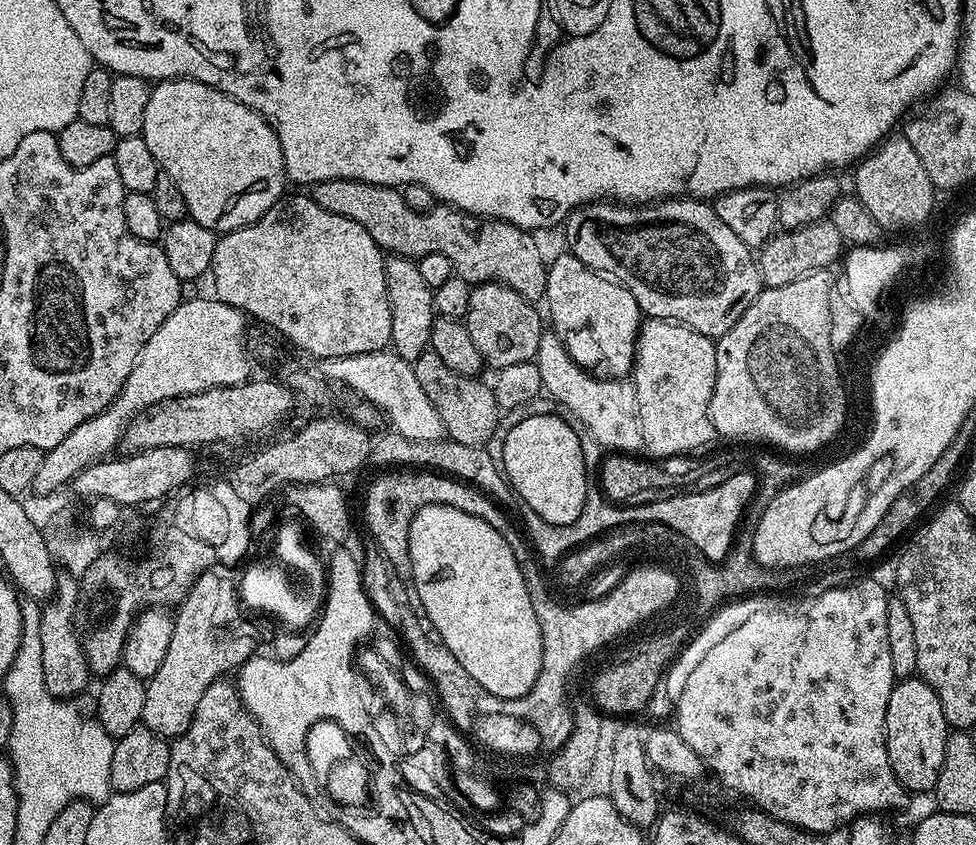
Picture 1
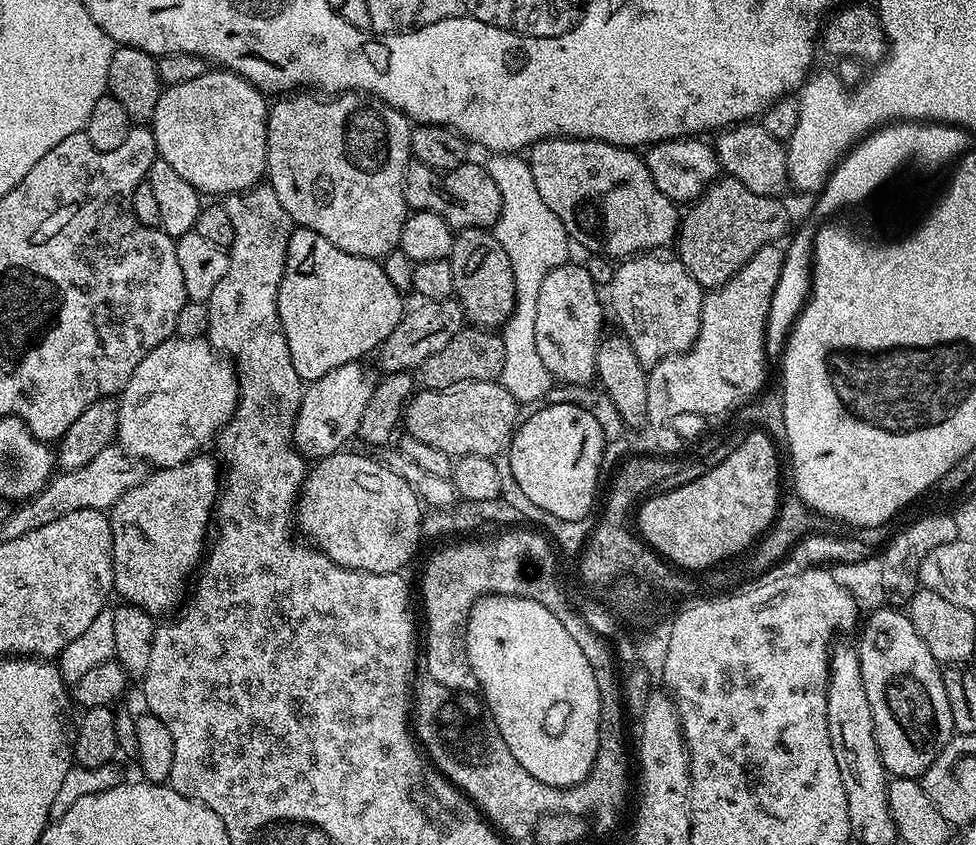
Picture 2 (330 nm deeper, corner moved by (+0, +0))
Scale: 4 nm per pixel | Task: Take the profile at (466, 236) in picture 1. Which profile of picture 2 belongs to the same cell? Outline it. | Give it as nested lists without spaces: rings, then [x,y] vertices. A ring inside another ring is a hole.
[[[412,160],[404,175],[404,200],[412,212],[433,212],[448,223],[453,230],[461,228],[491,229],[498,222],[502,210],[502,194],[494,186],[483,163],[465,162],[449,172],[436,173],[422,162]]]

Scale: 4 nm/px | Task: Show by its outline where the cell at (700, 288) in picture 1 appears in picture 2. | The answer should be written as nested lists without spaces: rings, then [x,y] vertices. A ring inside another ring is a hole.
[[[558,136],[532,145],[526,159],[542,202],[558,214],[562,226],[566,226],[569,241],[573,245],[581,244],[585,253],[631,258],[653,250],[664,250],[660,248],[677,239],[681,209],[673,200],[666,198],[658,186],[654,186],[654,178],[650,178],[650,170],[644,165],[644,157],[639,151],[601,140],[574,140],[571,136]]]

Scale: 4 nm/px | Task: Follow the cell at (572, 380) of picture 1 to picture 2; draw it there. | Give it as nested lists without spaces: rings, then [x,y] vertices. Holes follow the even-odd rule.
[[[569,262],[558,266],[550,270],[542,281],[538,294],[538,315],[534,322],[534,342],[538,342],[542,366],[546,366],[553,381],[588,384],[592,380],[593,383],[596,376],[596,345],[605,331],[604,312],[606,316],[601,293],[599,296],[596,292],[599,292],[598,286],[583,263]]]

